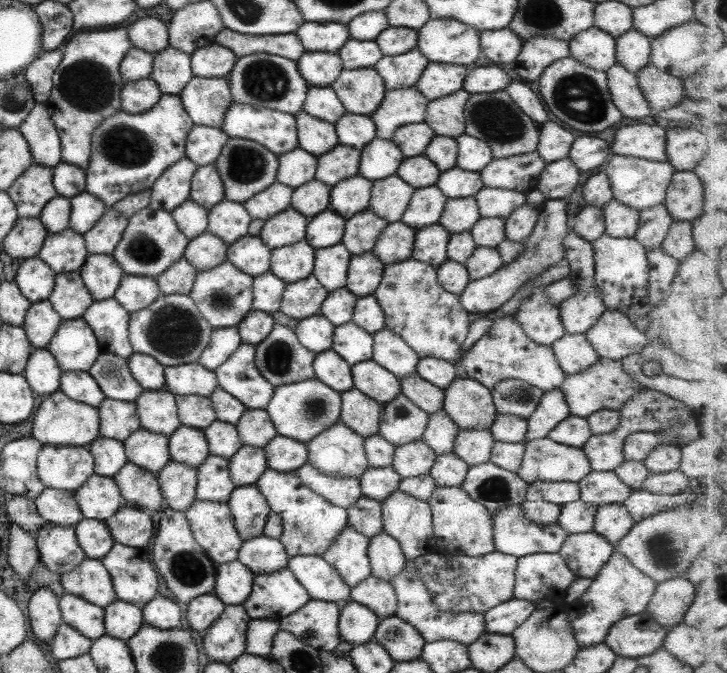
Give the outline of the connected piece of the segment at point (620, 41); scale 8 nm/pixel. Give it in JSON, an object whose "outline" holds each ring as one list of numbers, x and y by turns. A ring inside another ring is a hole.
{"outline":[[632,29,614,39,616,63,625,70,634,73,650,62,651,46,649,38,643,34]]}

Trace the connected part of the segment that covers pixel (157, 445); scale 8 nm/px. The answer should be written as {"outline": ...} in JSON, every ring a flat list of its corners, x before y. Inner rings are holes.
{"outline":[[135,430,122,443,129,463,157,474,170,461,168,438,147,430]]}

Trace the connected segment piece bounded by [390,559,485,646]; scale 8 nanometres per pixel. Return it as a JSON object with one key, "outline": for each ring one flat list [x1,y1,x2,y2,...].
{"outline":[[406,559,405,567,396,577,391,579,390,584,397,598,397,608,394,615,413,626,426,643,453,641,467,646,469,643,475,642,475,639,479,638,485,631,483,615,481,613,455,614,439,611,437,606,431,602,431,597,429,597,425,585,423,585,423,581,419,579,413,559]]}

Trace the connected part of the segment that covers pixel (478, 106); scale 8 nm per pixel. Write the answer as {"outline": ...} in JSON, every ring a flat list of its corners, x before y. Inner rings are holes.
{"outline":[[504,90,470,95,463,108,463,118,463,132,485,142,493,159,536,151,539,140,538,125,515,105]]}

